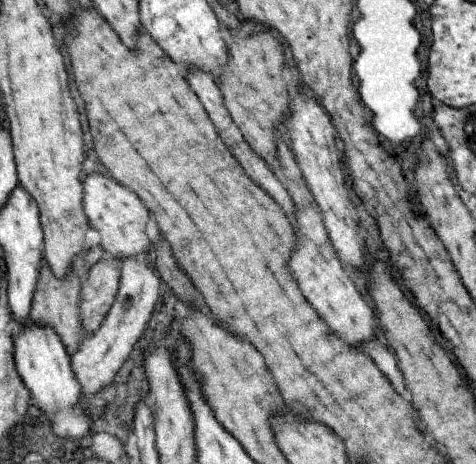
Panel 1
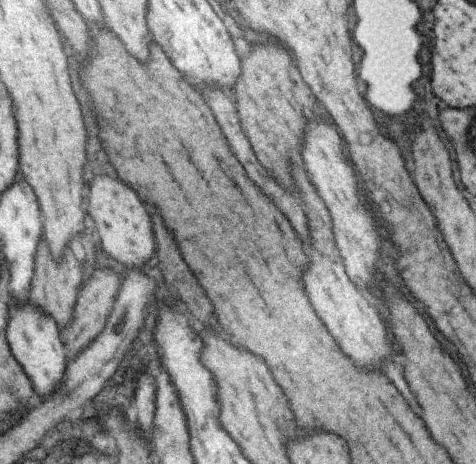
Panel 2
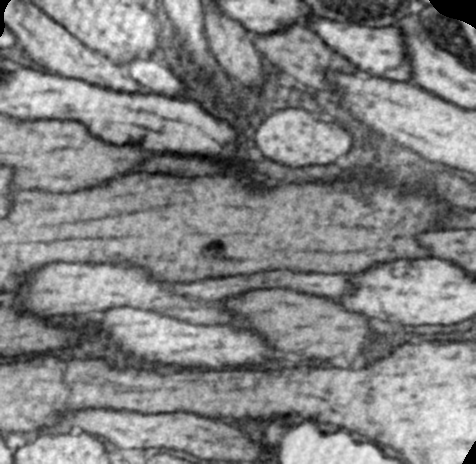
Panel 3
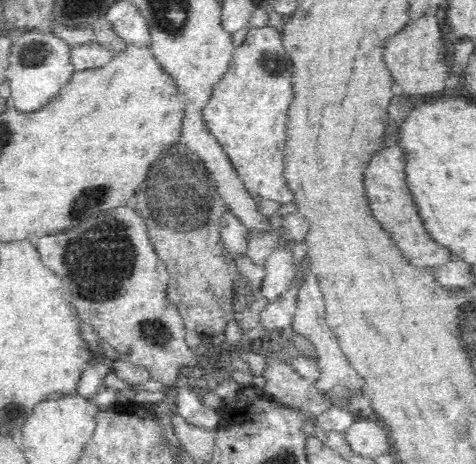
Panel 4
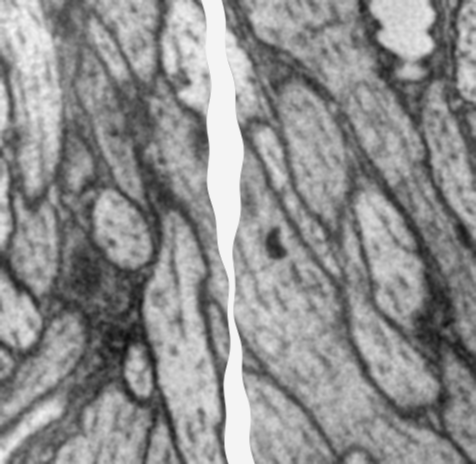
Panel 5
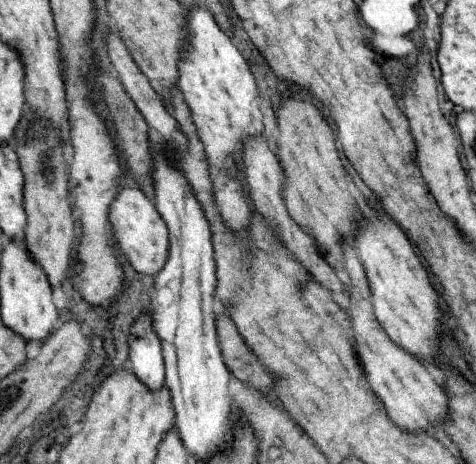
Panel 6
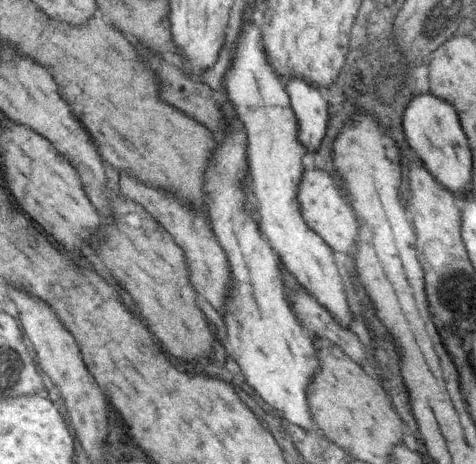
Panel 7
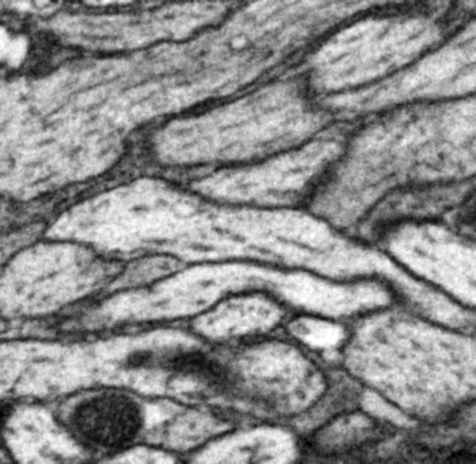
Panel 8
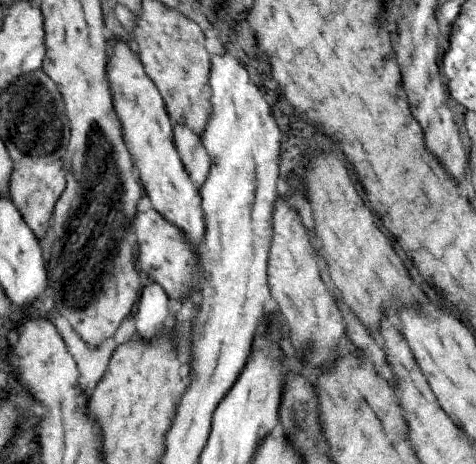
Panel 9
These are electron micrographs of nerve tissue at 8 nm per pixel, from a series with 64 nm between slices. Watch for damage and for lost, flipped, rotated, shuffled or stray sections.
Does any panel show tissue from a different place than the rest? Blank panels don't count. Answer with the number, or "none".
4

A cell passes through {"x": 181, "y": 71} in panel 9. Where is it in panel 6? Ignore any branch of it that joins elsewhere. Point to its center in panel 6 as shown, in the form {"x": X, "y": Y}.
{"x": 151, "y": 22}

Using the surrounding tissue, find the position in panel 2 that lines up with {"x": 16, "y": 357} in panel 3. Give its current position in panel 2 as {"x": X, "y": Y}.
{"x": 458, "y": 360}

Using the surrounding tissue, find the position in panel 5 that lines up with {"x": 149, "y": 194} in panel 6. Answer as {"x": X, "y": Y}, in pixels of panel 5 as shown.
{"x": 136, "y": 196}

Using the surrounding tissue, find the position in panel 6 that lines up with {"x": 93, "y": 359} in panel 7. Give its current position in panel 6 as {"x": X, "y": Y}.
{"x": 405, "y": 136}

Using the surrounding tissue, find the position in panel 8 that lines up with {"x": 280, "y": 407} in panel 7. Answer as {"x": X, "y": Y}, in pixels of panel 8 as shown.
{"x": 59, "y": 217}

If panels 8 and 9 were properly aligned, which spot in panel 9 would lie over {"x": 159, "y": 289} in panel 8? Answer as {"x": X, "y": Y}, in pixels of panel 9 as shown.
{"x": 172, "y": 161}

